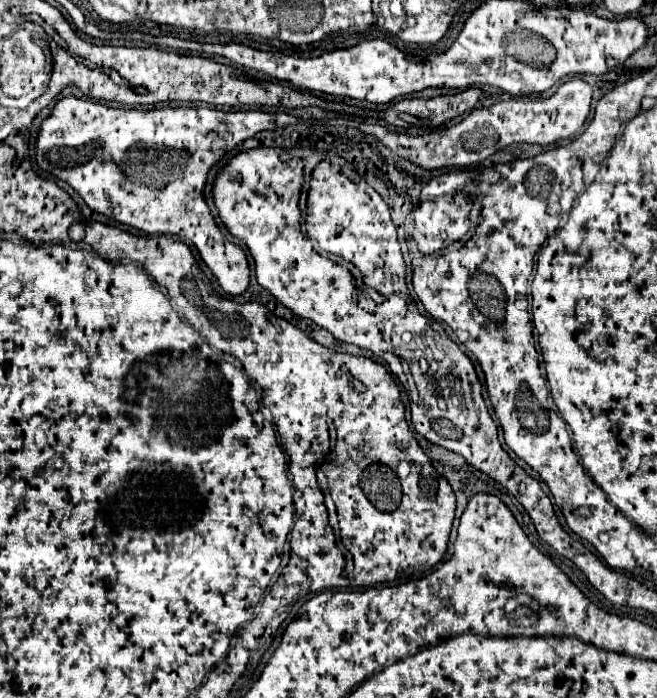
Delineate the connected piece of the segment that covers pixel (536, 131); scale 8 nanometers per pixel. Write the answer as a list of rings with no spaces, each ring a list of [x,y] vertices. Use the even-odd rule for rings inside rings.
[[[572,78],[558,86],[556,94],[552,98],[544,100],[508,100],[508,102],[496,102],[490,108],[474,110],[456,126],[438,132],[428,134],[422,138],[412,138],[404,134],[394,134],[384,126],[376,124],[376,138],[388,146],[394,154],[398,154],[404,160],[410,160],[426,170],[444,168],[444,166],[456,166],[456,168],[468,168],[476,162],[486,160],[498,150],[510,146],[510,144],[530,143],[548,146],[558,140],[572,138],[586,122],[590,114],[590,102],[592,102],[592,88],[582,78]]]

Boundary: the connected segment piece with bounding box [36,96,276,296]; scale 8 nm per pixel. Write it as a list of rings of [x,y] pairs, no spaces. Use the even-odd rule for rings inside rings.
[[[66,96],[56,102],[52,114],[42,122],[36,138],[36,164],[70,184],[80,198],[98,214],[116,216],[116,222],[132,226],[146,234],[172,234],[190,240],[204,264],[212,270],[222,290],[230,296],[240,296],[250,284],[250,268],[246,254],[224,238],[218,230],[214,216],[204,200],[204,184],[208,170],[218,162],[220,156],[230,152],[236,144],[252,138],[262,130],[276,128],[276,114],[250,110],[250,112],[220,112],[208,106],[182,106],[162,110],[132,110],[132,108],[108,108],[94,100],[82,100]]]

